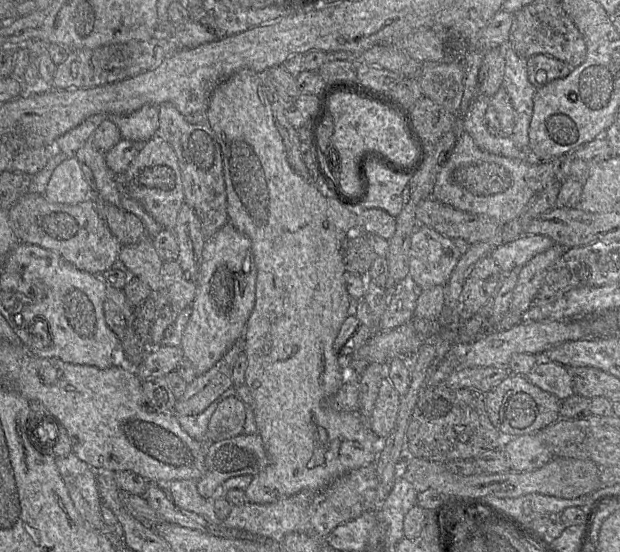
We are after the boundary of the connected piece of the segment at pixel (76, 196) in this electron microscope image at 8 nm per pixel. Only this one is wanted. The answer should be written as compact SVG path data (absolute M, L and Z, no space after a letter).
M66 156L66 160L56 167L44 195L53 203L66 205L77 205L91 200L92 188L85 180L76 157Z

